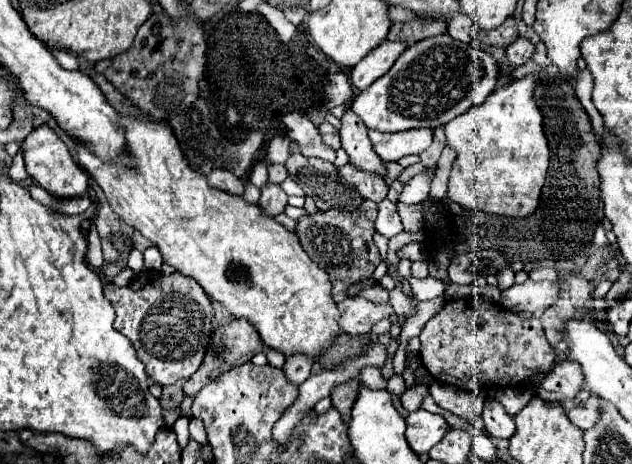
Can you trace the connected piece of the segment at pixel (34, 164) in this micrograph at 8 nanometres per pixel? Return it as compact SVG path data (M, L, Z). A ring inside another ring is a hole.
M46 125L36 127L22 143L22 155L24 155L24 165L28 175L40 185L44 187L48 193L58 195L60 199L68 199L68 197L80 197L88 191L88 175L84 169L80 169L76 165L76 161L72 159L68 147L62 143L62 139Z

